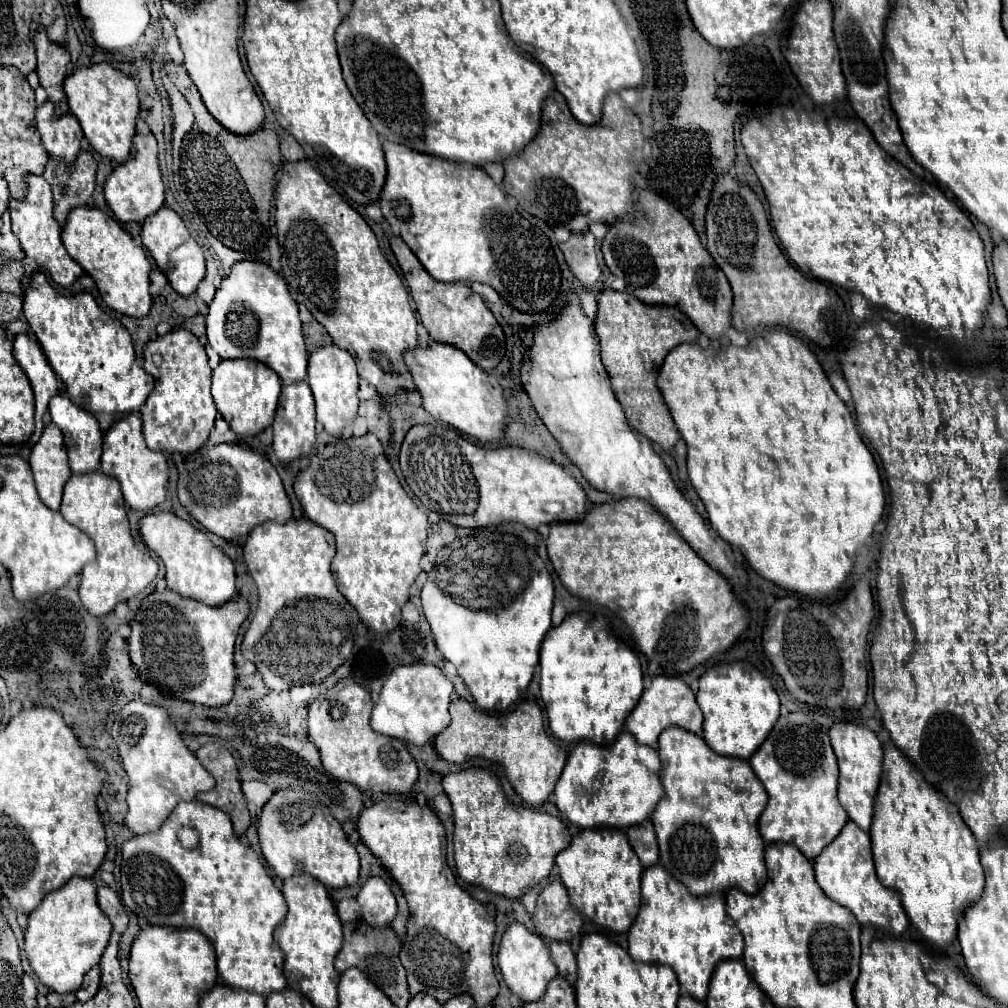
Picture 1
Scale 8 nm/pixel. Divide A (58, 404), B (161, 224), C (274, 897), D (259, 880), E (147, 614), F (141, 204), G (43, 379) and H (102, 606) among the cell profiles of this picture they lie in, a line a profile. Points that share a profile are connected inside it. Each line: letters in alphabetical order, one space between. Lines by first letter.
A
B
C D
E
F
G
H

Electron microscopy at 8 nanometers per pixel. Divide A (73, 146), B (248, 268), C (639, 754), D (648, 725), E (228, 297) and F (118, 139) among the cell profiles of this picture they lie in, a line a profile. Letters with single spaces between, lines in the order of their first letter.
A
B E
C
D
F

